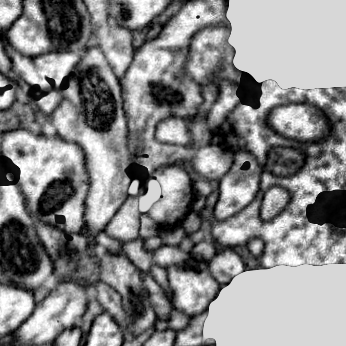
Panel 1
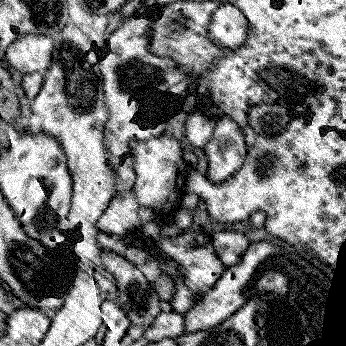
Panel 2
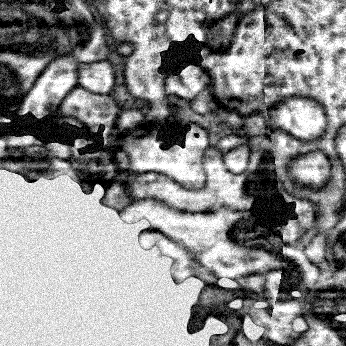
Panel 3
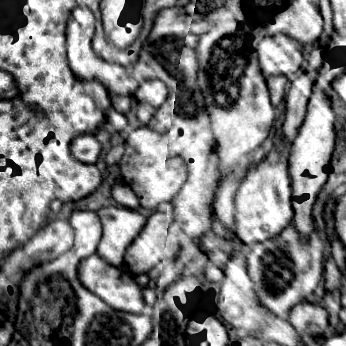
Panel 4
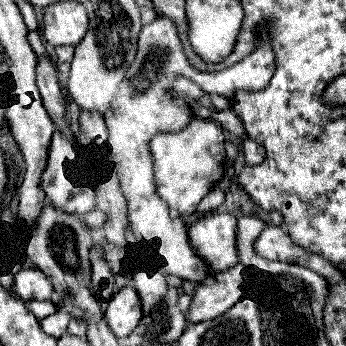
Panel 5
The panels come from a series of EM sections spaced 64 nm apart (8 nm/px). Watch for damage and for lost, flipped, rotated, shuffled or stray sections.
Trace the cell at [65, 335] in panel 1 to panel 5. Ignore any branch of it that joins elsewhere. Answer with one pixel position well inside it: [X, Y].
[78, 326]

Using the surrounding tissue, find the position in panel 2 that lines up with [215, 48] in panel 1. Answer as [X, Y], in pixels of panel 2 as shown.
[193, 18]

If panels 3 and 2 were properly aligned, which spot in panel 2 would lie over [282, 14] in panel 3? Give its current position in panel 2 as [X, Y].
[322, 58]

